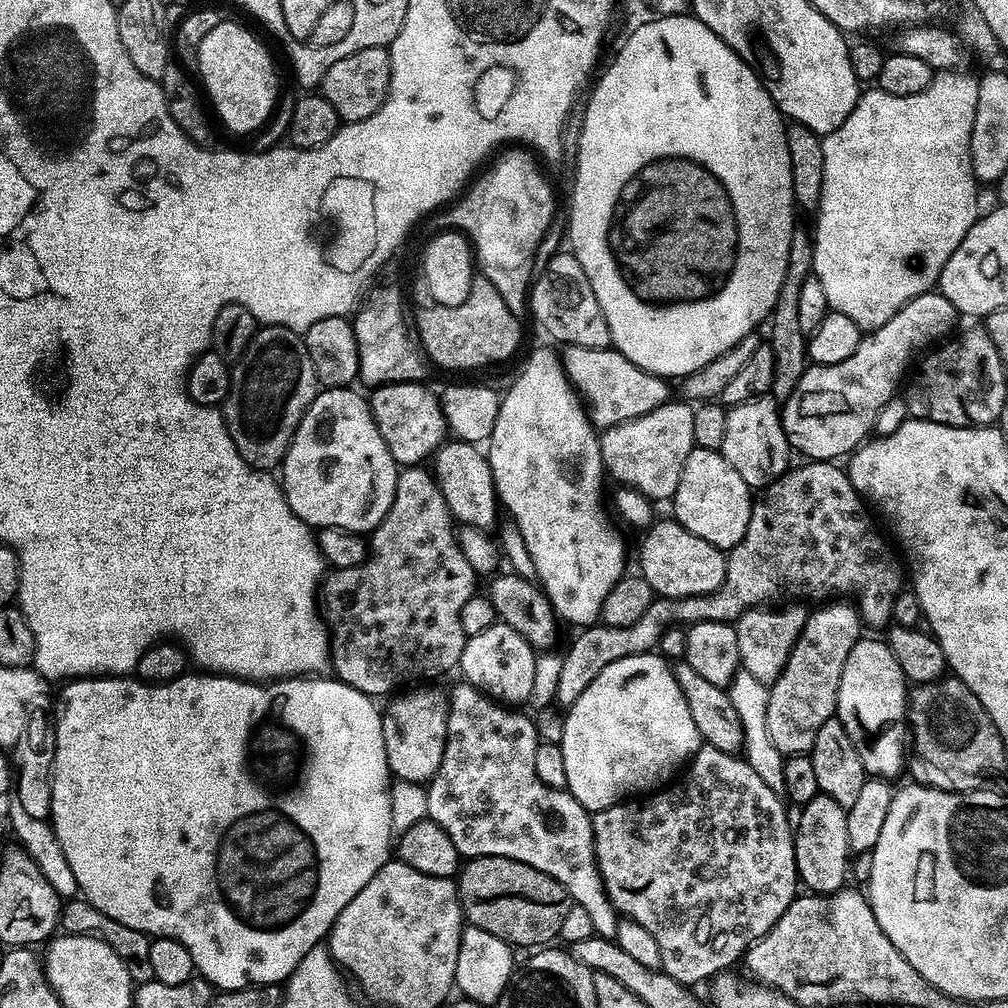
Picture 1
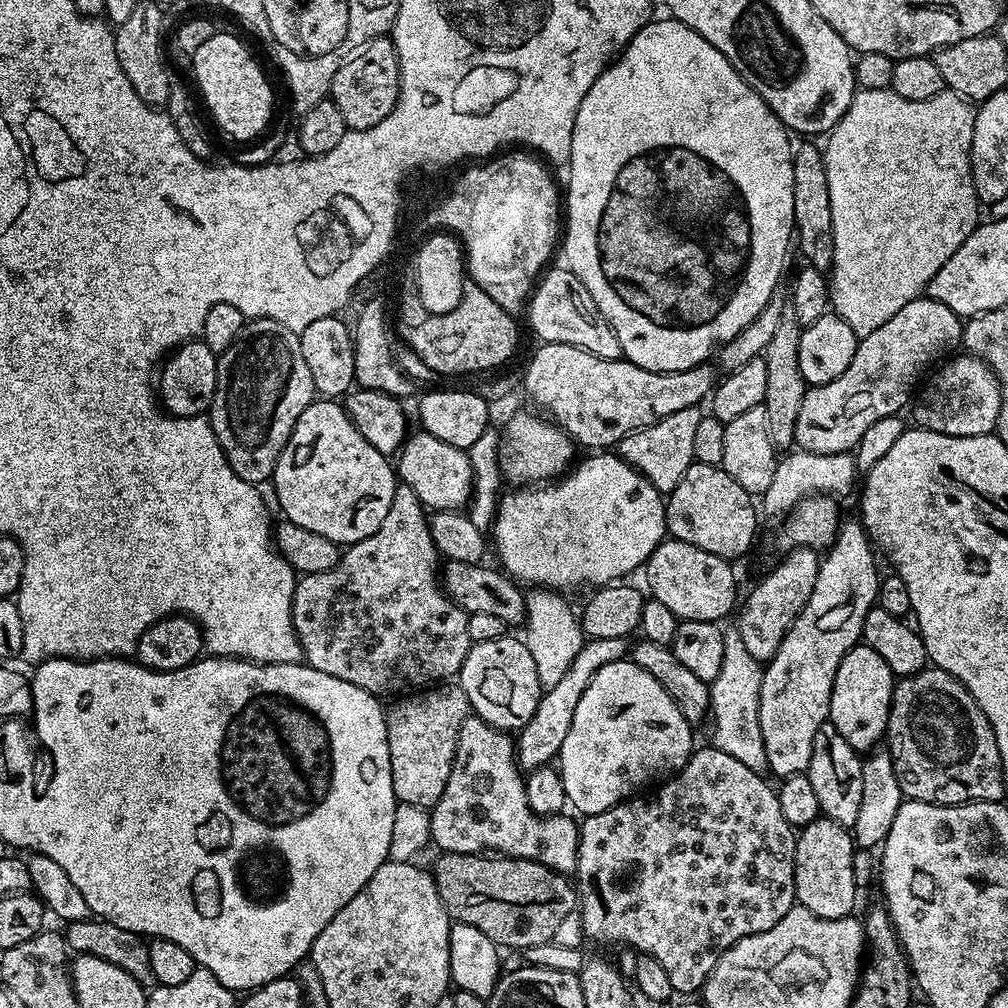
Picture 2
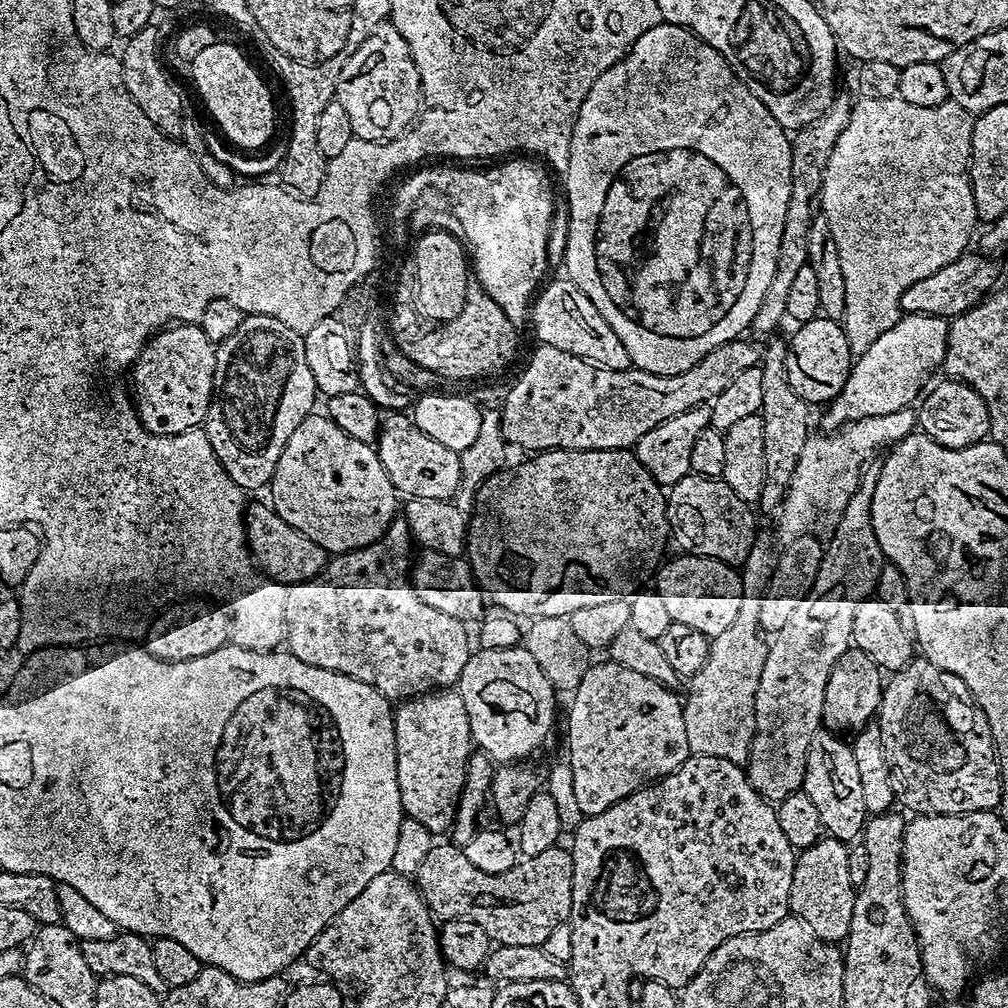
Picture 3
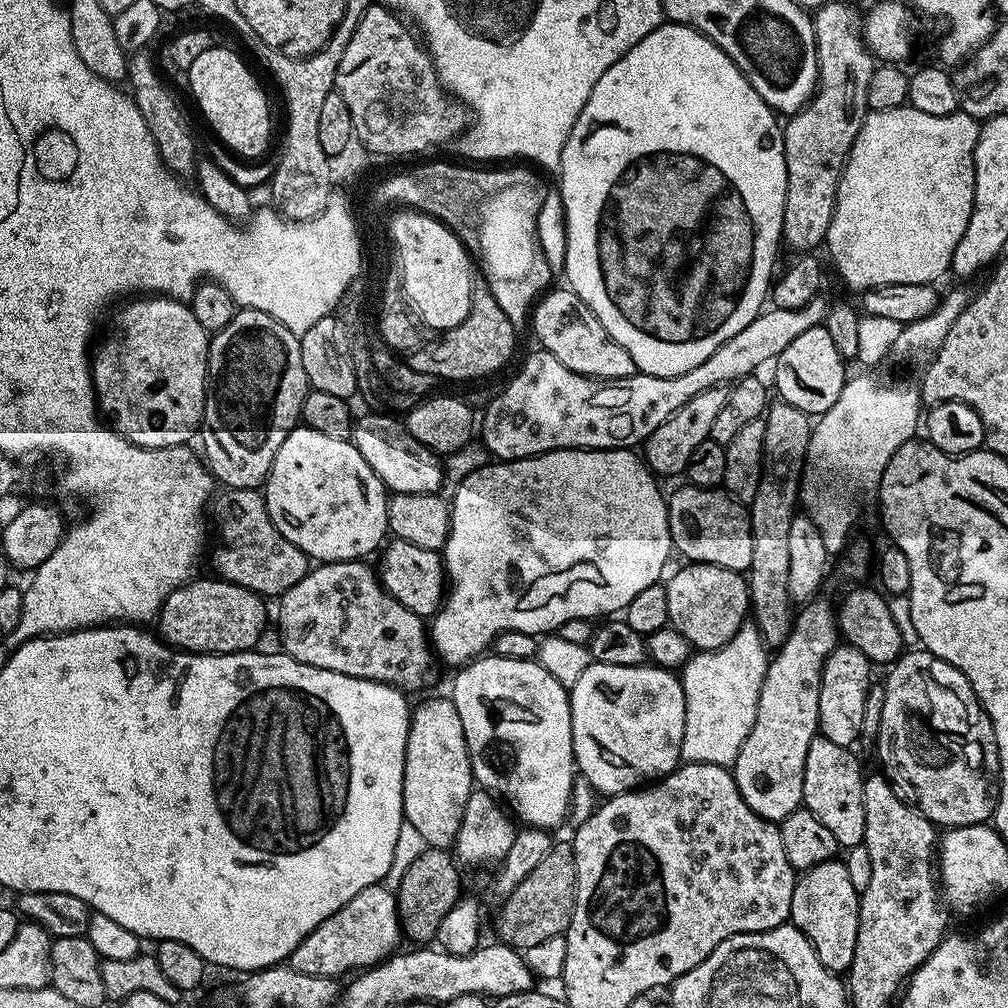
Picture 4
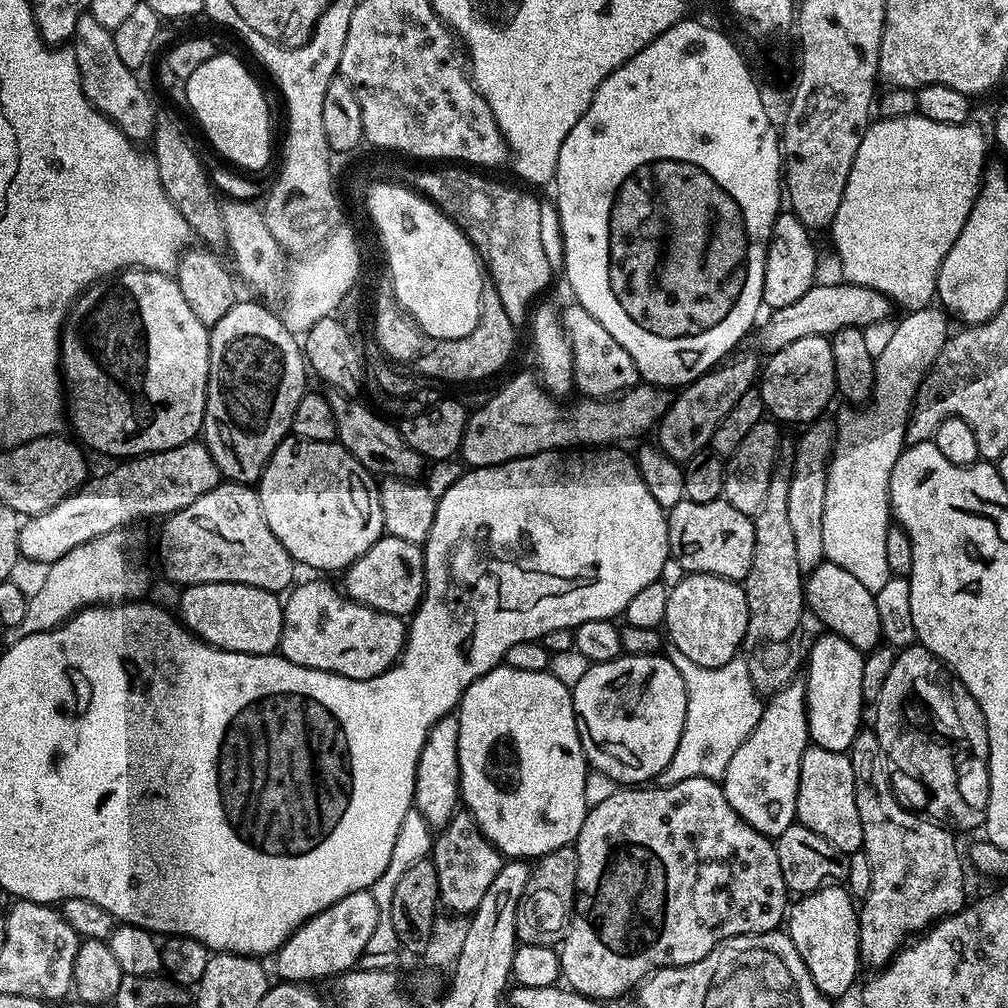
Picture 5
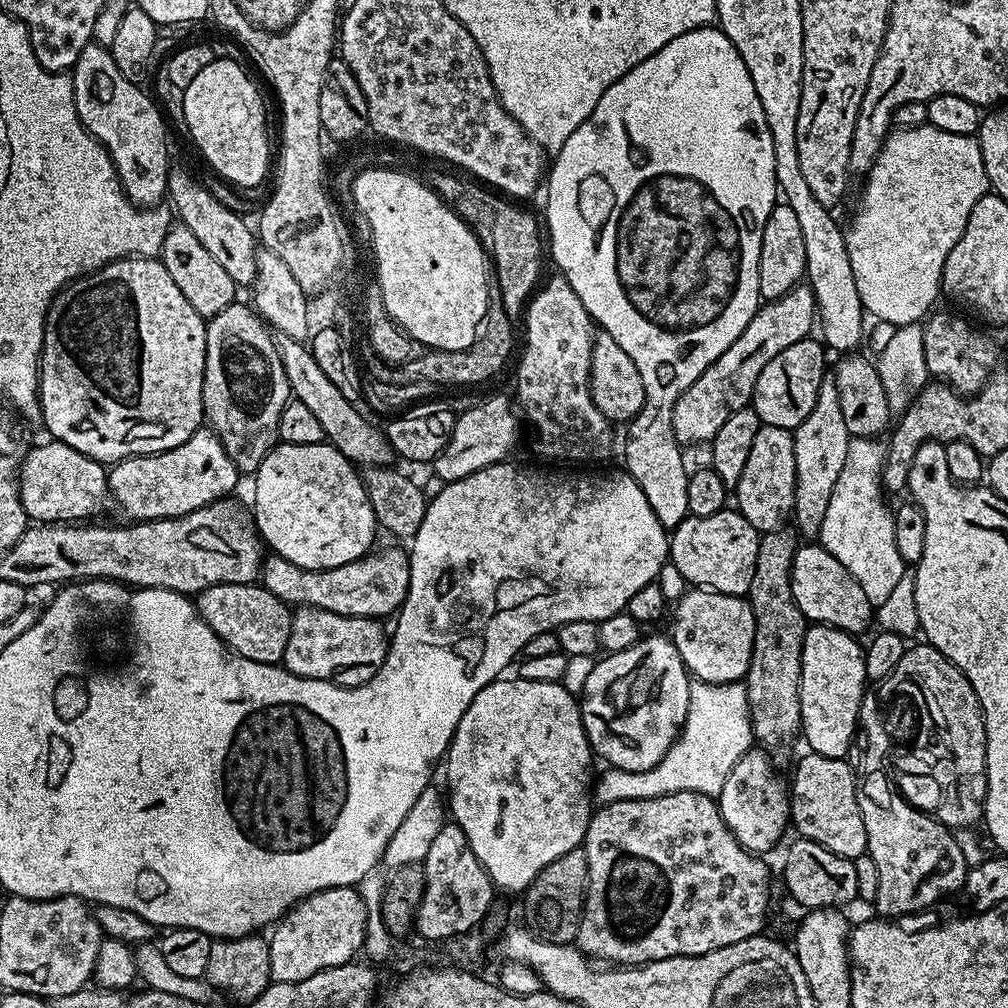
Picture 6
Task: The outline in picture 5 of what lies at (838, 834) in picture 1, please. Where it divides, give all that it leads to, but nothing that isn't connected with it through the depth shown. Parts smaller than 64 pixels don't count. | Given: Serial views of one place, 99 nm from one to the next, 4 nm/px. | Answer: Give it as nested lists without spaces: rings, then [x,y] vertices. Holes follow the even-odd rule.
[[[829,884],[813,892],[801,895],[800,900],[791,905],[786,913],[786,931],[794,942],[798,954],[802,954],[802,962],[806,962],[806,970],[810,970],[810,978],[814,978],[814,986],[824,996],[837,998],[844,996],[852,988],[856,975],[862,971],[860,962],[860,913],[854,903],[854,897],[847,887],[840,884]]]

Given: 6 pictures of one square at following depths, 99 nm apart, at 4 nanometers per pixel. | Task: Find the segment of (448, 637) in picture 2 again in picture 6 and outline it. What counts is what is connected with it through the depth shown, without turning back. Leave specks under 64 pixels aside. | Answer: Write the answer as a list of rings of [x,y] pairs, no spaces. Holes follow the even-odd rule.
[[[300,606],[292,613],[290,642],[282,666],[290,674],[336,684],[339,688],[362,686],[378,674],[388,653],[389,637],[379,619],[343,616],[330,610]]]

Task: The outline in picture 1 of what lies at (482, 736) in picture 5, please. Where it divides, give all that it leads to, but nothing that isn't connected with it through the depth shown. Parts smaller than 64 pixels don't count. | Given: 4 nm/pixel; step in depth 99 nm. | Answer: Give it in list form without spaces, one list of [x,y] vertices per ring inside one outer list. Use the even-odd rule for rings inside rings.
[[[502,622],[492,624],[482,634],[467,637],[462,650],[462,658],[458,665],[463,679],[476,687],[480,692],[485,692],[497,702],[508,706],[520,706],[520,703],[531,701],[534,690],[534,666],[537,653],[510,626]]]

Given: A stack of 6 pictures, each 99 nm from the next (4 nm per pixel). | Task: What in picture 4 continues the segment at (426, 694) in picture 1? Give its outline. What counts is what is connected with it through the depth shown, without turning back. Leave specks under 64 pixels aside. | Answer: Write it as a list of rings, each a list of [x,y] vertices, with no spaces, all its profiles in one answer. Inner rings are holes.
[[[448,696],[424,701],[409,719],[403,772],[405,821],[414,826],[427,847],[449,849],[455,845],[462,812],[473,790],[472,763],[457,707]]]

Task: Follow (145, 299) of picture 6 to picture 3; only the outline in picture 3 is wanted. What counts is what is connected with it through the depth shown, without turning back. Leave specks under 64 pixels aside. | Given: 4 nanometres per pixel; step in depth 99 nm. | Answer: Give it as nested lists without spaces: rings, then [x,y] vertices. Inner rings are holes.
[[[175,323],[145,344],[130,369],[130,392],[145,432],[182,434],[203,425],[212,401],[216,349],[217,345],[202,334],[199,324]]]

